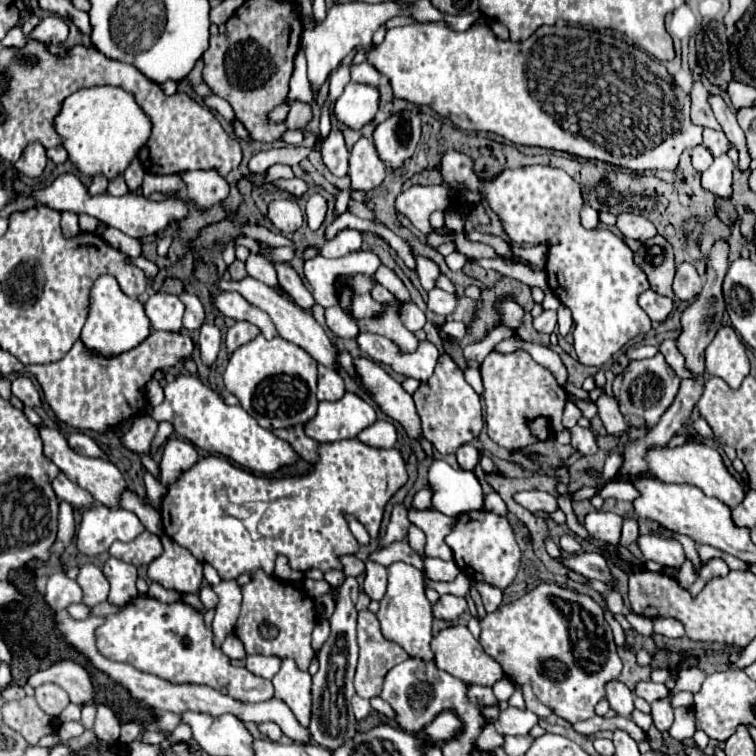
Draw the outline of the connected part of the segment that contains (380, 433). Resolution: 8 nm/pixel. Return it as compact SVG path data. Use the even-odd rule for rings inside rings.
M375 421L367 429L363 429L357 435L357 439L363 441L365 445L371 445L371 447L389 449L397 441L397 429L395 429L395 425L391 421Z

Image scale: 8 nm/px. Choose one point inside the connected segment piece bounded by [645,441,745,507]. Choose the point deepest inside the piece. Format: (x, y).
(695, 463)

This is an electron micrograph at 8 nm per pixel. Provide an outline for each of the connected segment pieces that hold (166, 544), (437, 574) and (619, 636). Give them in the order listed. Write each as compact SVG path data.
M161 537L163 553L149 565L147 575L151 581L179 593L195 593L203 581L203 563L173 539Z
M425 557L423 567L425 567L425 575L431 581L453 581L459 575L459 567L453 561Z
M608 609L604 610L604 617L612 629L616 645L623 647L623 649L629 649L629 647L627 647L627 641L625 641L623 628L619 625L618 622L615 621L615 619L613 619L613 615L610 611L608 611Z

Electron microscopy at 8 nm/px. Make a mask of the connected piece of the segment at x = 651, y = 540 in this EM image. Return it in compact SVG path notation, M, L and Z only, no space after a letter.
M643 535L643 537L639 537L637 543L639 543L645 559L655 561L661 567L671 567L671 569L679 571L681 565L685 563L683 547L675 539L663 539L657 535Z

